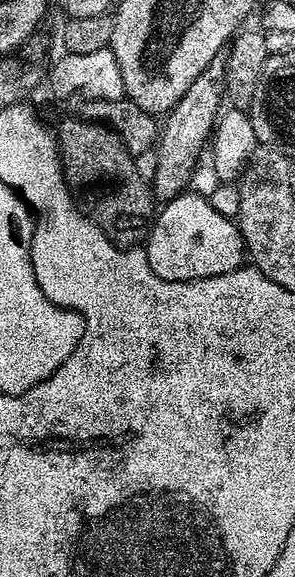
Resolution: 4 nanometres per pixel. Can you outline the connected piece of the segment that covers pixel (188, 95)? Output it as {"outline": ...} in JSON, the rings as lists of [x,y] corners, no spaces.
{"outline":[[[217,57],[199,72],[195,84],[183,92],[179,104],[169,111],[159,130],[159,141],[155,147],[157,167],[151,174],[151,189],[158,199],[168,200],[186,193],[193,180],[193,170],[196,168],[202,151],[210,145],[213,128],[223,109],[225,92],[225,58]]]}

